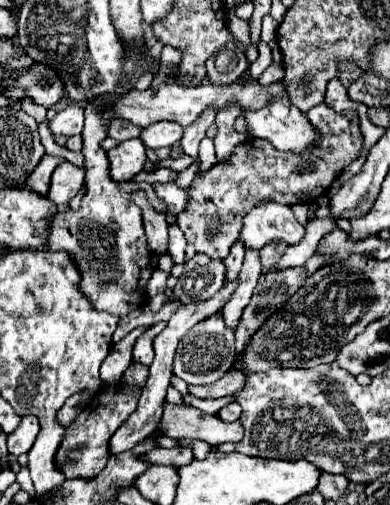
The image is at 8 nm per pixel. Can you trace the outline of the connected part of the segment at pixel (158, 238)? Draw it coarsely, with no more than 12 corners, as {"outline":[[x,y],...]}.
{"outline":[[144,212],[148,248],[166,254],[168,224],[164,212]]}

